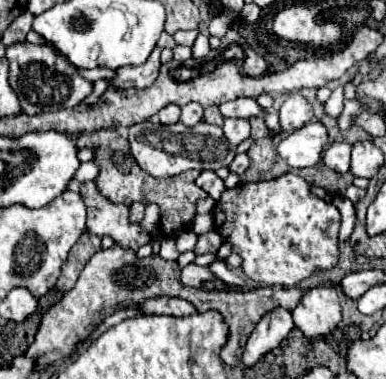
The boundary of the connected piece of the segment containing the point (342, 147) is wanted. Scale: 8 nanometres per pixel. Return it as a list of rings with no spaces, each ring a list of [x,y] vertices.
[[[338,142],[338,144],[332,144],[326,152],[324,152],[324,164],[340,174],[346,174],[350,170],[350,152],[352,152],[352,146],[348,142]]]

